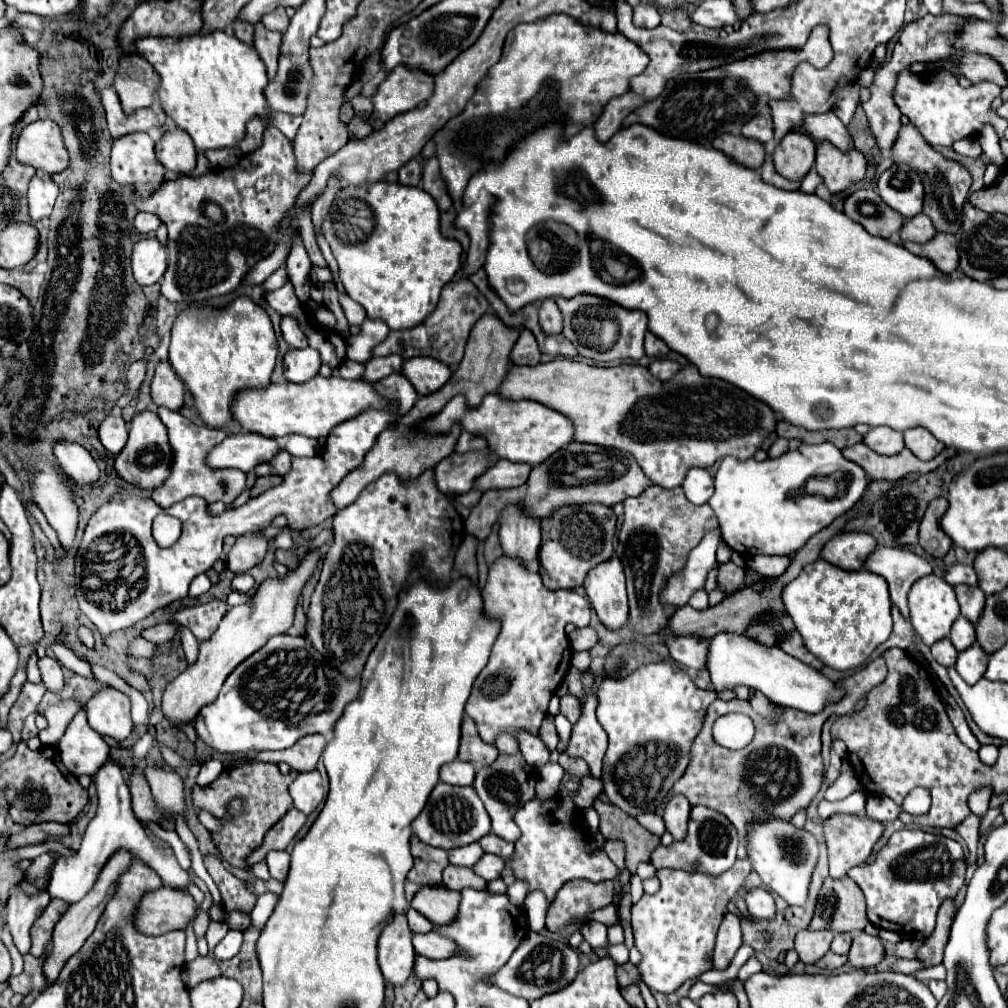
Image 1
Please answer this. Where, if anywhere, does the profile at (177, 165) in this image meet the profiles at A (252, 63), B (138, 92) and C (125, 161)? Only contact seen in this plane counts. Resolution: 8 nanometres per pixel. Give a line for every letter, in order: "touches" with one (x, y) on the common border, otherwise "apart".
A: touches (189, 137)
B: apart
C: touches (157, 158)

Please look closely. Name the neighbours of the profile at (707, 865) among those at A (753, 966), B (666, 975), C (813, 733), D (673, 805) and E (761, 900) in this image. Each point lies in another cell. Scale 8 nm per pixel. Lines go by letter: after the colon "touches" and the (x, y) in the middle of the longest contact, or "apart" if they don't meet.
A: apart
B: touches (698, 872)
C: touches (723, 815)
D: touches (686, 825)
E: apart

